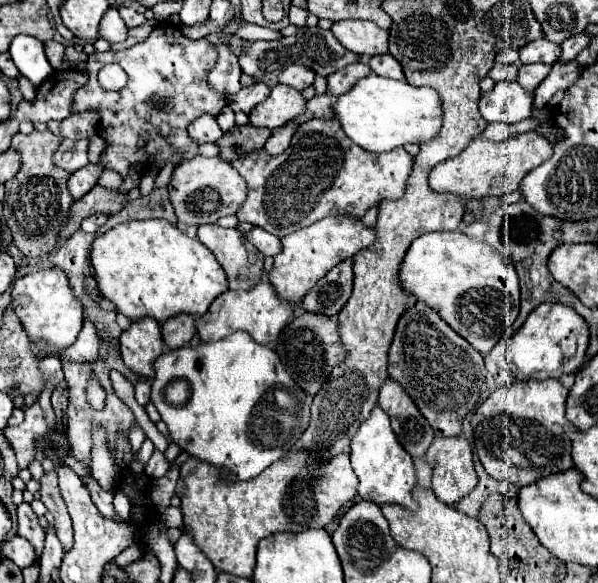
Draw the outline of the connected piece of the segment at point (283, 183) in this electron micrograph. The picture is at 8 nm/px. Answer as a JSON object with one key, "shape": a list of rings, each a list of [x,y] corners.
{"shape":[[[308,120],[296,128],[290,148],[280,156],[268,158],[264,150],[258,150],[234,160],[232,166],[248,184],[248,198],[236,212],[238,220],[252,222],[282,238],[328,214],[362,218],[380,200],[400,198],[408,186],[412,156],[404,148],[396,148],[372,158],[370,152],[352,144],[336,120]]]}

